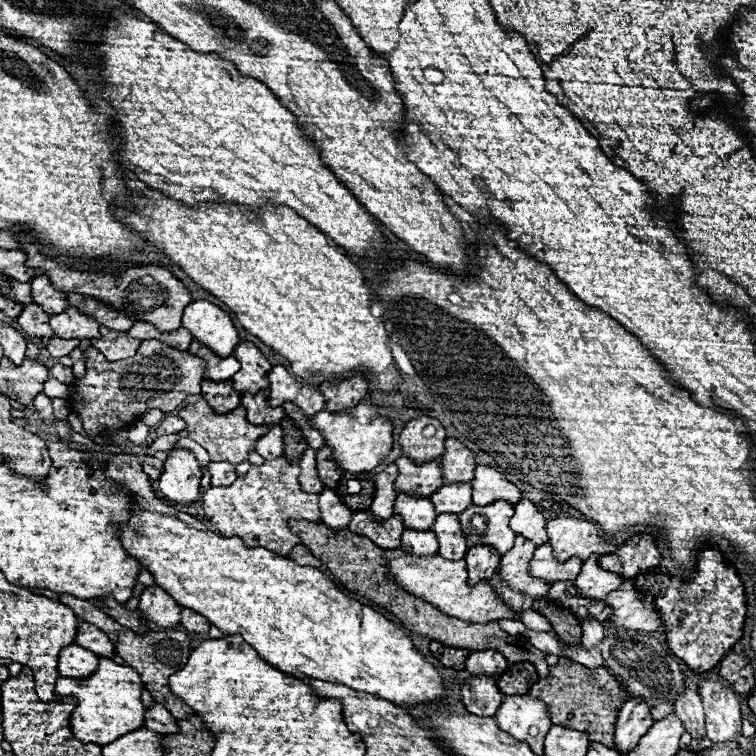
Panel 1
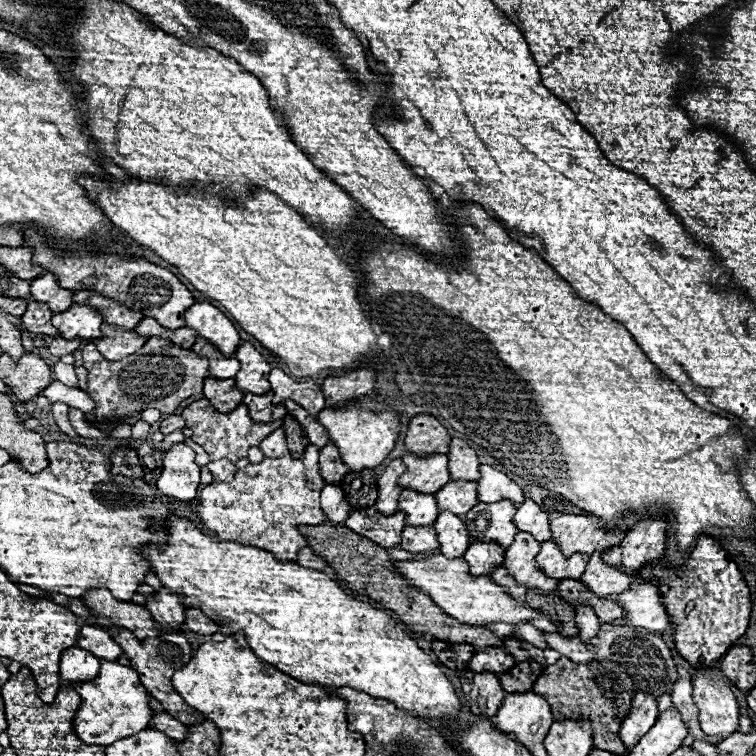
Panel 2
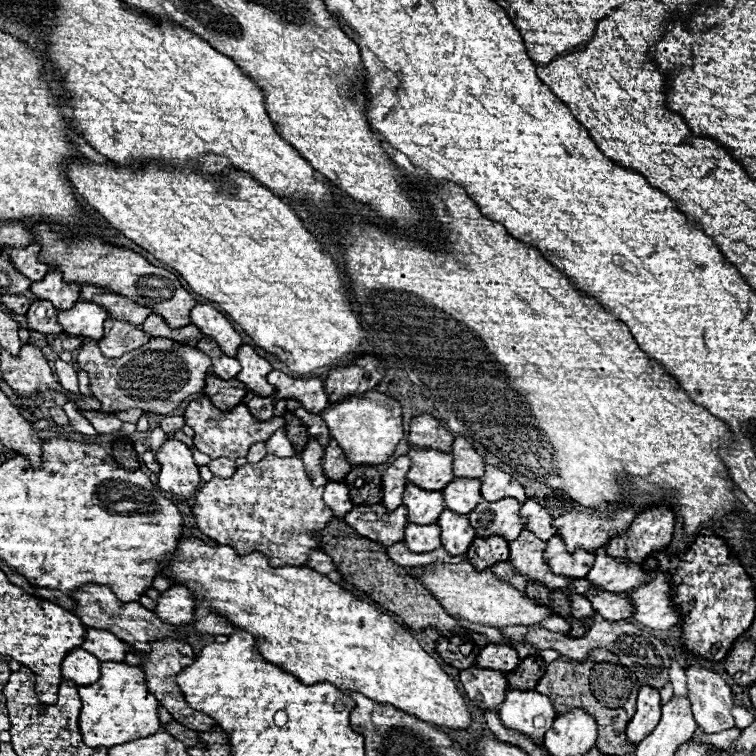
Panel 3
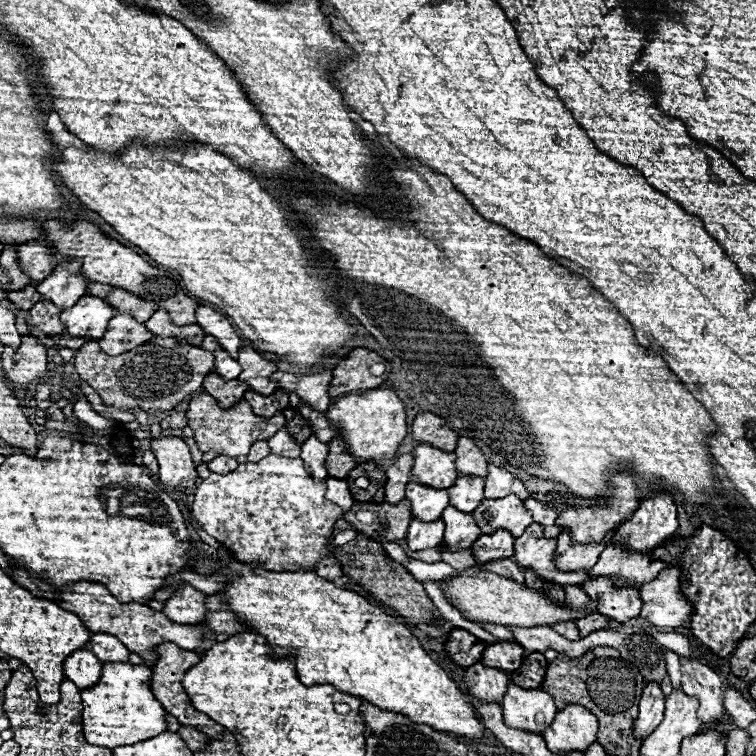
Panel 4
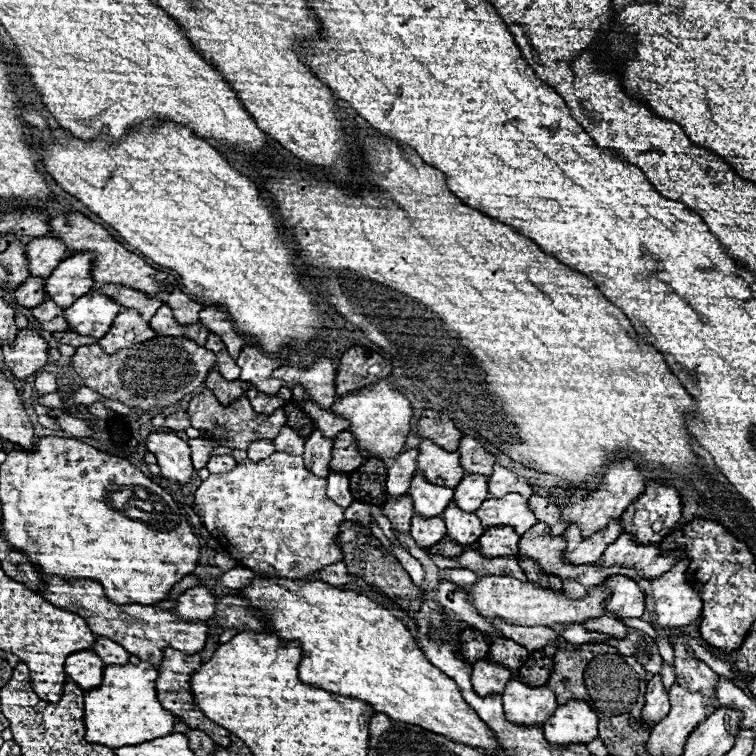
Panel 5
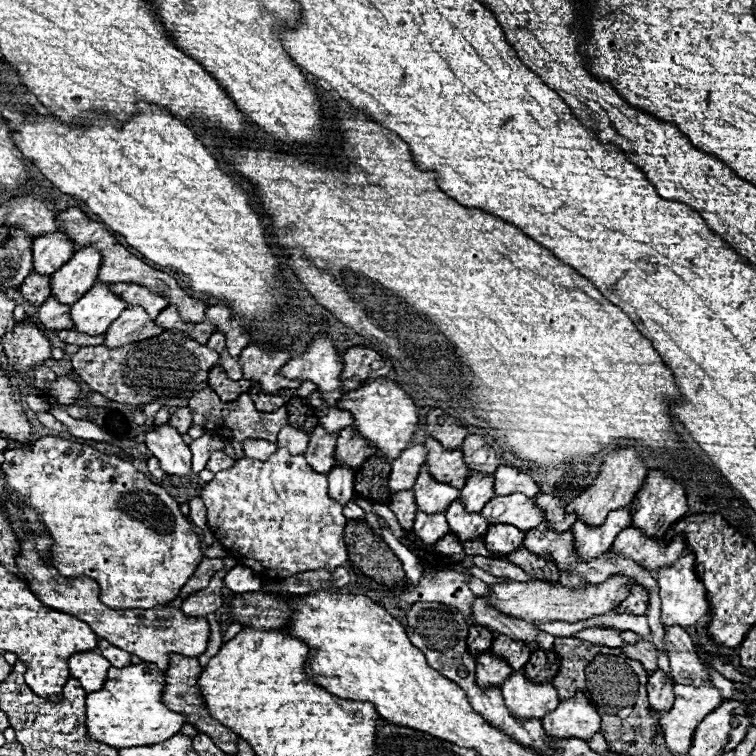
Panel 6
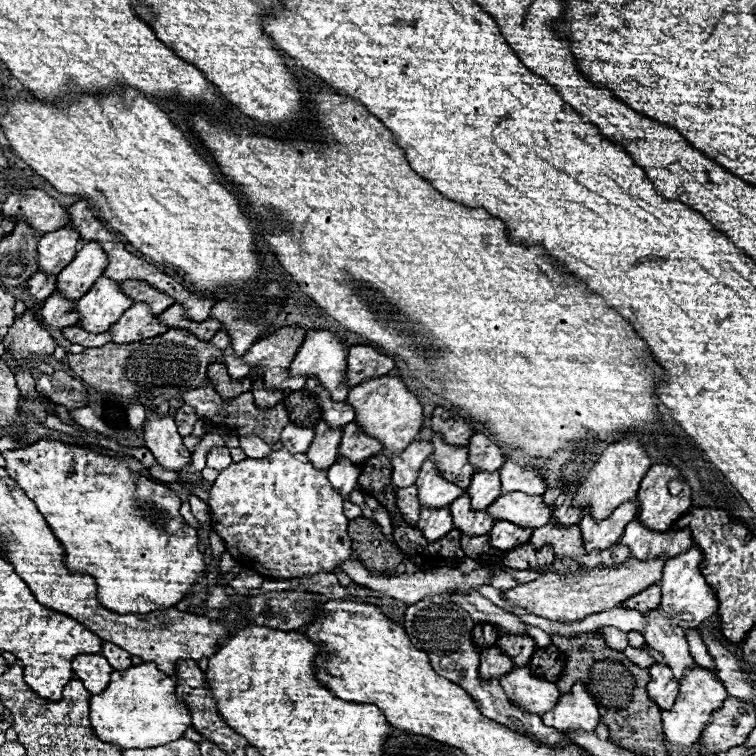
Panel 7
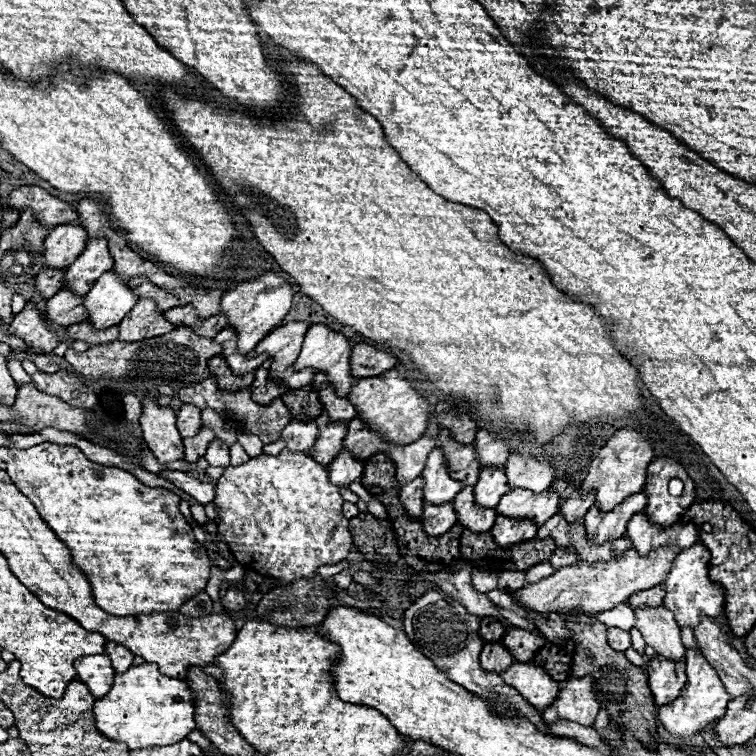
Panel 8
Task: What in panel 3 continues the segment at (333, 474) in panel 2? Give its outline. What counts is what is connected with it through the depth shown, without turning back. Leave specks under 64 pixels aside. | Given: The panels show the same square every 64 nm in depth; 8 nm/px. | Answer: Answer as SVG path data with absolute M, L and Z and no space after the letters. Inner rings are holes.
M330 440L330 444L326 446L322 466L324 466L324 474L328 476L328 480L336 480L336 482L344 480L344 476L352 470L352 466L348 464L348 460L336 440Z

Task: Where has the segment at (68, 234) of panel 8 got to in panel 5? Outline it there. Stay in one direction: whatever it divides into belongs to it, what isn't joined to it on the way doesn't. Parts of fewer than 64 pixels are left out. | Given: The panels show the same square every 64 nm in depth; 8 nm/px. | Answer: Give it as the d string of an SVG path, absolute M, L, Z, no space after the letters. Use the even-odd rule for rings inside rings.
M54 236L32 238L26 246L26 256L30 262L30 274L38 278L48 278L52 270L68 256L68 248L60 238Z

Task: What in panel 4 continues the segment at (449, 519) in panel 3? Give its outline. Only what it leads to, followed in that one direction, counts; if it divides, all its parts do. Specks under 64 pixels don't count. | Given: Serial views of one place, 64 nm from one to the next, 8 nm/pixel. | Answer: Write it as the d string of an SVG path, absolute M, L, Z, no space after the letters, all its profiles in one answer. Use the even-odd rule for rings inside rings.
M452 506L442 512L442 520L446 524L444 542L452 552L470 548L474 540L482 534L480 528L476 528L476 520L472 520L472 514L464 514Z

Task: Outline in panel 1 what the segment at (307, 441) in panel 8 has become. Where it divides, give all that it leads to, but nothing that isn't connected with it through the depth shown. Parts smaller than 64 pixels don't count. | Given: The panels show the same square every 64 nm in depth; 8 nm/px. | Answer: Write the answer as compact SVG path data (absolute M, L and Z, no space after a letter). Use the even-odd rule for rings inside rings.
M274 426L268 434L264 434L258 442L256 442L256 450L262 458L272 460L272 458L280 458L284 454L284 444L282 444L282 428Z

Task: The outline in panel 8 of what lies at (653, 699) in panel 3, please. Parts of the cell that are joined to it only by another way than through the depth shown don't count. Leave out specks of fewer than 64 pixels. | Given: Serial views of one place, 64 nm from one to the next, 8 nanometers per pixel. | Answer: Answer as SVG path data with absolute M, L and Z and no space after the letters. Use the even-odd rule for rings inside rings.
M652 656L648 658L644 668L648 674L650 690L658 706L672 702L672 698L678 696L680 688L684 688L684 682L686 682L686 662L684 660L680 660L680 664L674 664L672 660L664 656Z

